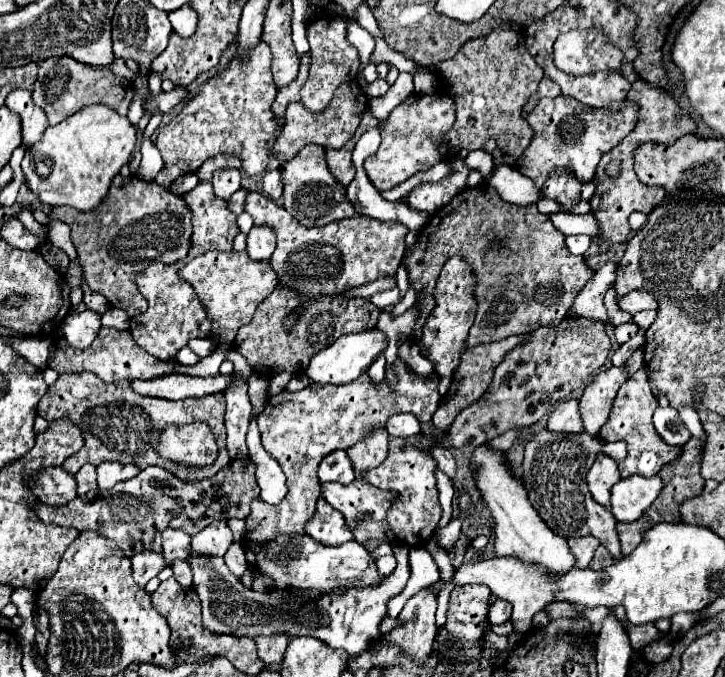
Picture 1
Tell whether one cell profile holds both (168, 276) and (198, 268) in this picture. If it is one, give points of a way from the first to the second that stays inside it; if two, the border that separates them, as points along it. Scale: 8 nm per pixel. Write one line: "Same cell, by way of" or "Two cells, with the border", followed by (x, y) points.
Two cells, with the border (184, 264), (179, 271), (179, 275), (181, 279), (192, 284), (194, 292), (198, 295), (208, 318), (211, 320), (208, 337)

